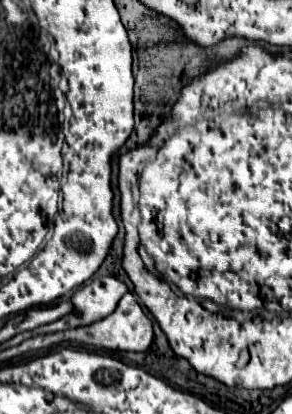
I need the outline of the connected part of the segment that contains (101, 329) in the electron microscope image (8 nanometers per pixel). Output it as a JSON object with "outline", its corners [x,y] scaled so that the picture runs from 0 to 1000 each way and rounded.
{"outline":[[[432,708],[411,722],[404,742],[384,751],[384,761],[370,761],[363,771],[342,771],[329,780],[288,785],[288,790],[233,795],[219,809],[233,824],[295,829],[295,833],[322,833],[322,838],[349,838],[349,843],[377,843],[377,848],[500,848],[527,814],[521,775],[500,766],[486,742],[473,737],[473,722],[459,708]]]}

